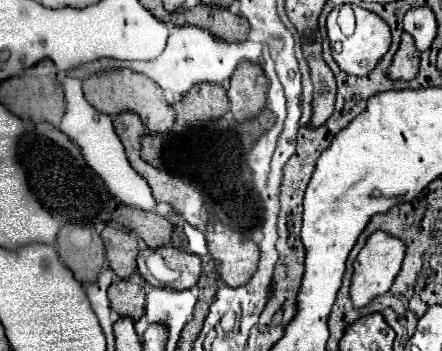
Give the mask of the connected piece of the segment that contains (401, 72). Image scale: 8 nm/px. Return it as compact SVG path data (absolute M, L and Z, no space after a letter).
M404 32L400 46L394 54L392 66L388 70L388 76L390 80L412 80L418 74L418 66L420 66L420 52L414 48L412 36Z

